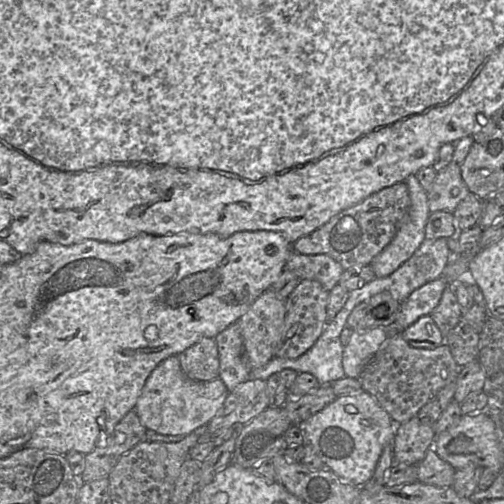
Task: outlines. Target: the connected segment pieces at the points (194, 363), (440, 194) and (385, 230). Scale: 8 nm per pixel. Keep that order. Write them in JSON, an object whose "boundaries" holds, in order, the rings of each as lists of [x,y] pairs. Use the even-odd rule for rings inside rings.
{"boundaries":[[[[203,338],[177,356],[188,378],[195,381],[219,378],[219,353],[214,338]]],[[[472,136],[458,140],[451,162],[437,172],[433,185],[427,191],[430,213],[437,211],[453,213],[470,193],[462,179],[461,166],[473,143]]],[[[405,182],[386,187],[343,210],[311,234],[299,238],[292,245],[292,250],[301,255],[328,255],[344,270],[369,265],[392,241],[410,205],[411,198]]]]}

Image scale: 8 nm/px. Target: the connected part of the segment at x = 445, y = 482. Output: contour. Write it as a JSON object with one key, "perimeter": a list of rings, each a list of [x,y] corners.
{"perimeter":[[[429,449],[425,458],[417,465],[419,482],[437,487],[453,485],[456,470],[433,449]]]}

